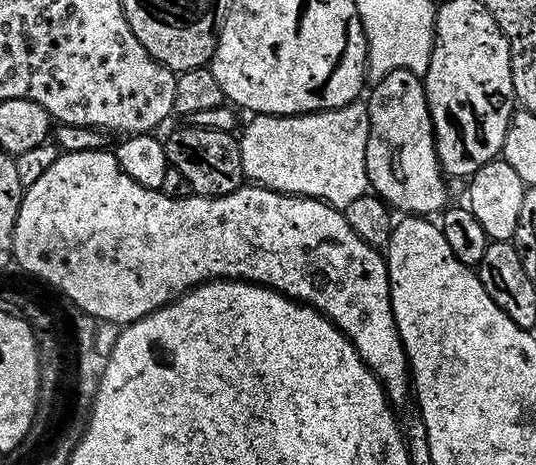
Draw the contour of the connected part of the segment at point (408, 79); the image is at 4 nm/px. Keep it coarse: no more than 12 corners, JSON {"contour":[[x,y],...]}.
{"contour":[[425,82],[368,98],[373,194],[414,217],[447,206]]}

